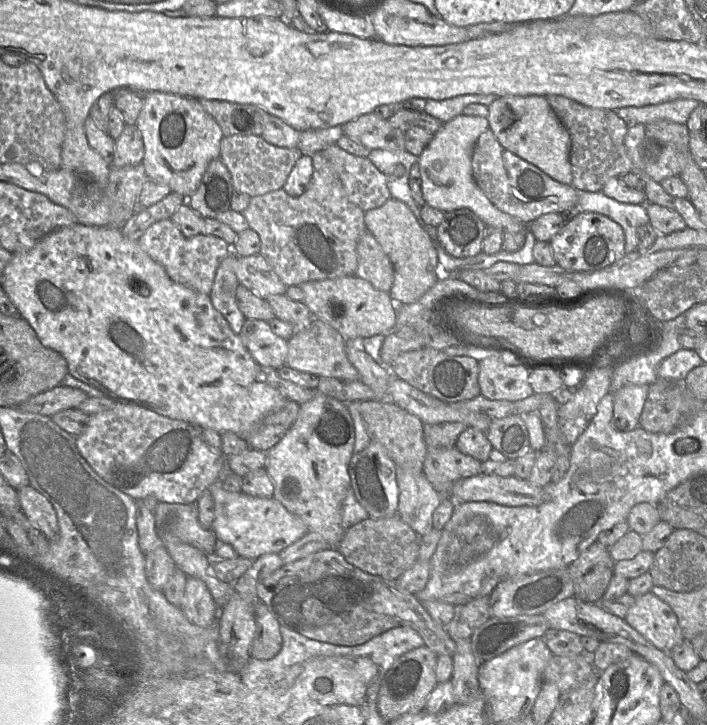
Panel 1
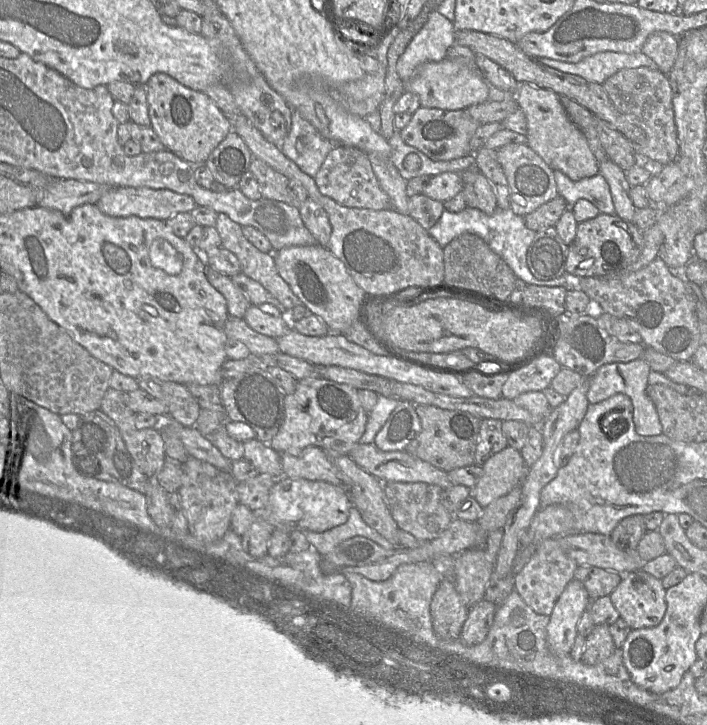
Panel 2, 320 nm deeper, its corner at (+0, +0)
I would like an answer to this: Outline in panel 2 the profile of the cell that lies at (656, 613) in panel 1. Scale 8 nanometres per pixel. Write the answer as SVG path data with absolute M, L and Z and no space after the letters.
M638 570L623 575L619 585L610 594L611 601L631 629L657 626L667 610L666 589L661 579L644 571Z

